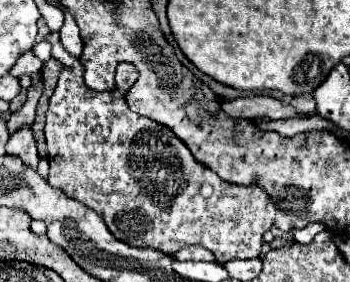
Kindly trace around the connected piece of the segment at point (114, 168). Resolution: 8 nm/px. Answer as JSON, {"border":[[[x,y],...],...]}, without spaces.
{"border":[[[48,33],[46,41],[52,45],[52,57],[66,67],[50,97],[44,125],[50,161],[48,183],[66,193],[66,197],[94,209],[110,233],[132,247],[154,247],[166,255],[174,255],[182,247],[202,245],[210,249],[222,265],[232,259],[258,257],[262,235],[272,227],[276,215],[268,193],[256,185],[236,185],[220,179],[212,169],[198,163],[190,149],[168,127],[130,111],[122,91],[98,93],[88,89],[84,83],[84,65],[64,49],[60,33]]]}

